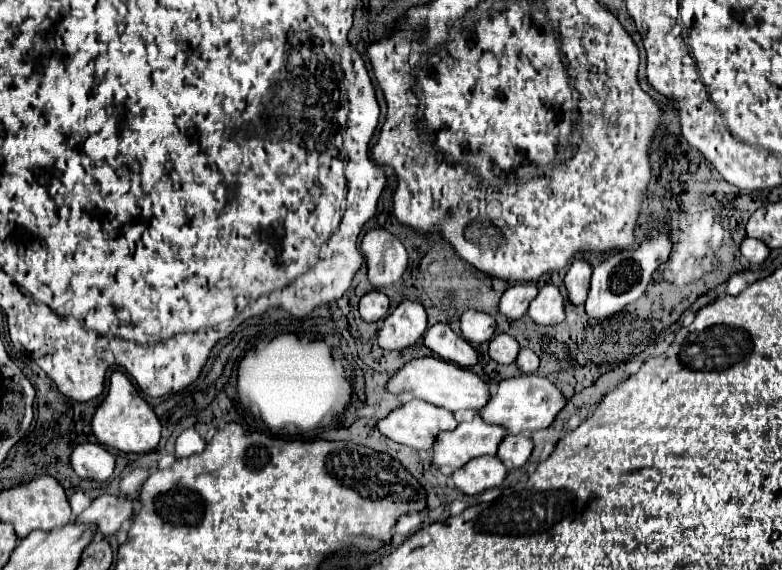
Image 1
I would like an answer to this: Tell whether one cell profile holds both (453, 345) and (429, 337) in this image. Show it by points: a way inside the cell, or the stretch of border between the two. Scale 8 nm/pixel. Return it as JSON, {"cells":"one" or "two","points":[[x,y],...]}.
{"cells":"one","points":[[441,345]]}

